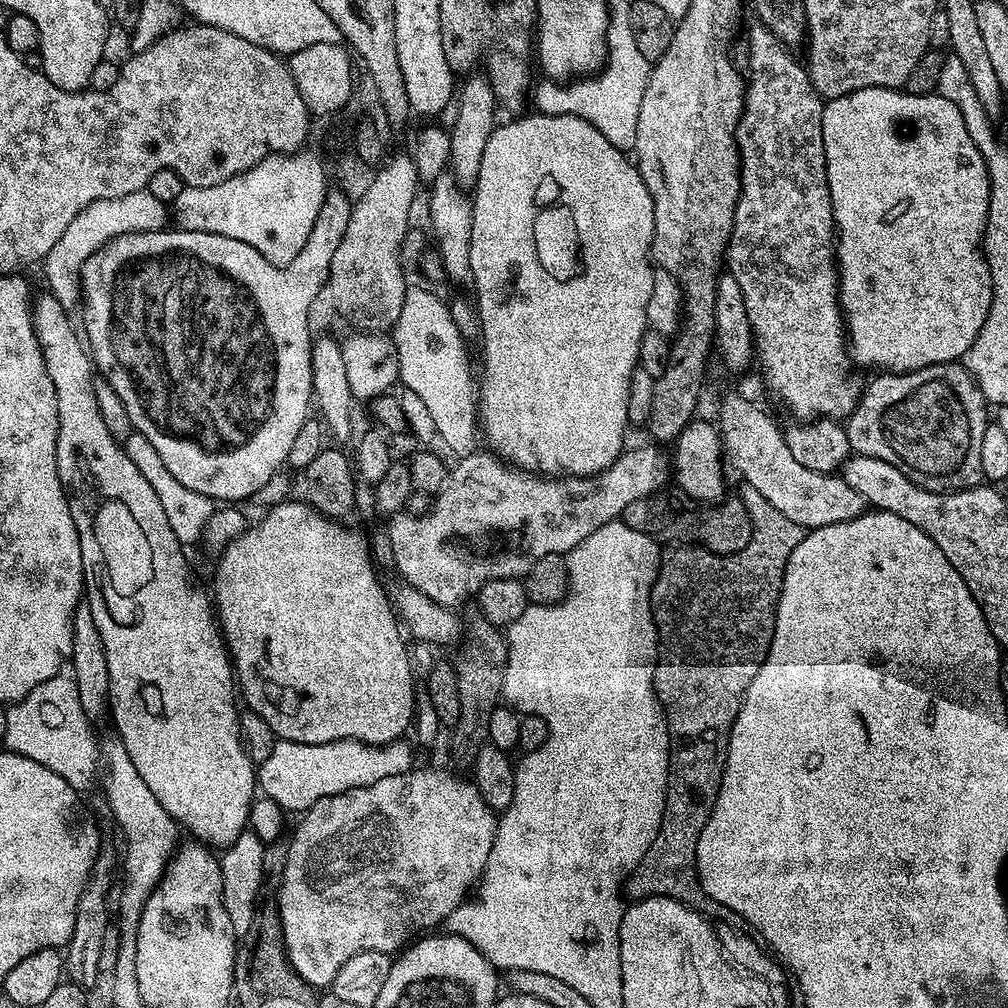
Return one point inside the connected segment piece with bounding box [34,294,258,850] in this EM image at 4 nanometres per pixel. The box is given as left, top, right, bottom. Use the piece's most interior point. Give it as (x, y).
(172, 696)

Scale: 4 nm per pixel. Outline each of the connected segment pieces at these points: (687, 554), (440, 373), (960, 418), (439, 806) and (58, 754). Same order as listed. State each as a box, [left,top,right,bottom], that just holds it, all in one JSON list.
[[626,484,806,922],[390,287,478,458],[846,363,990,492],[279,766,498,990],[2,674,100,790]]

